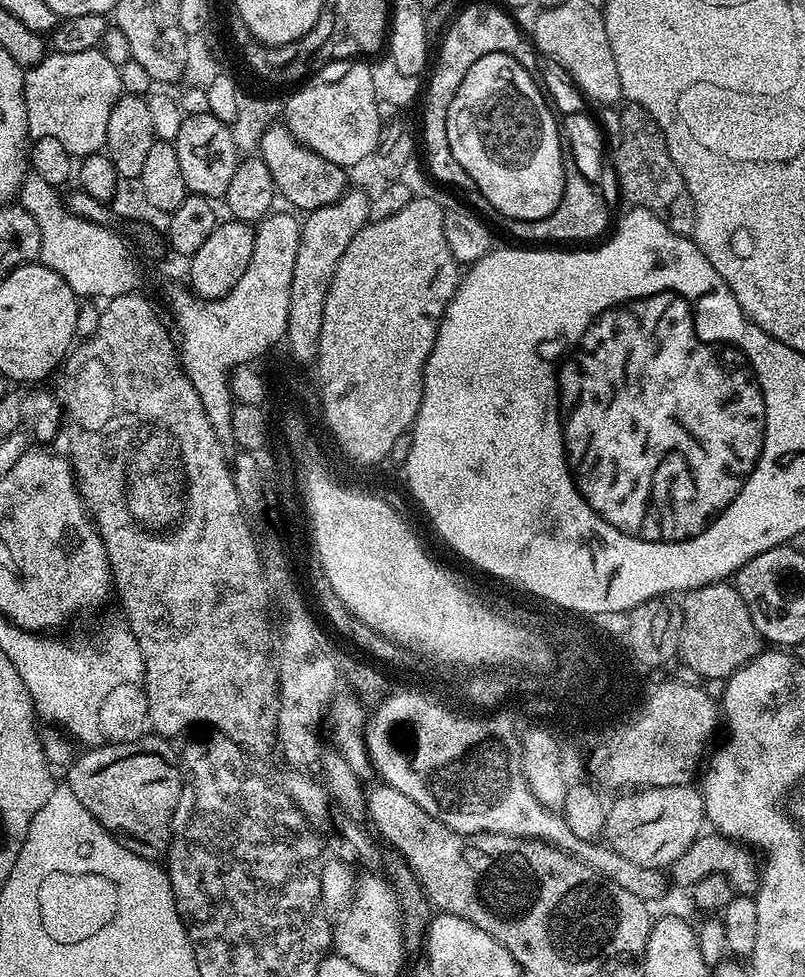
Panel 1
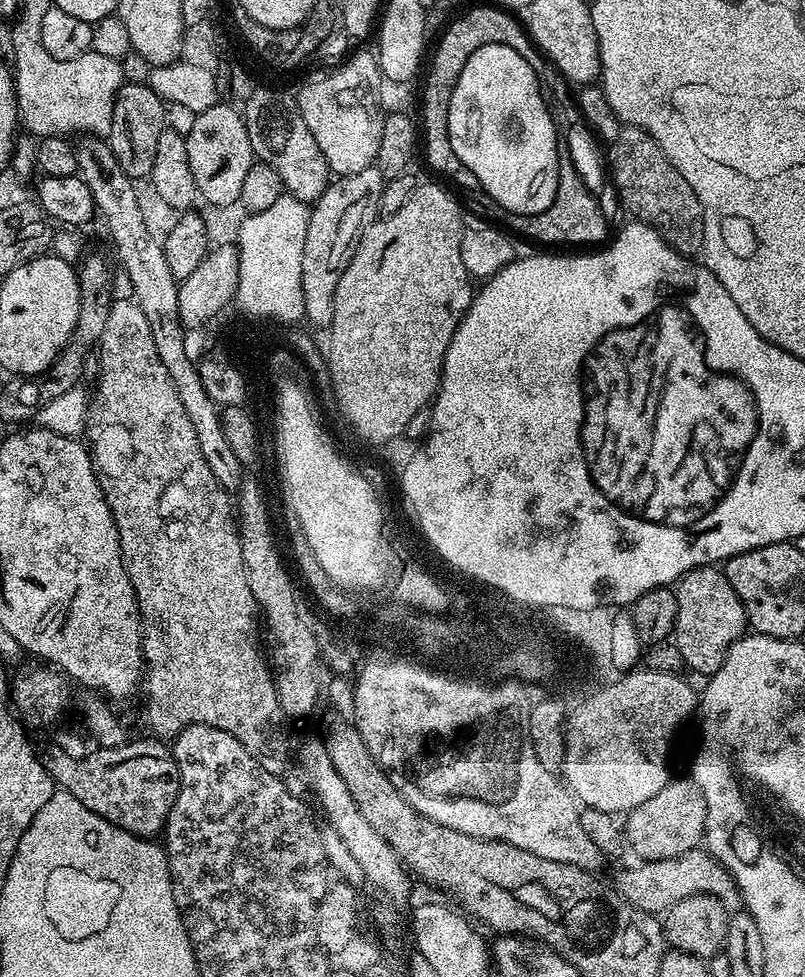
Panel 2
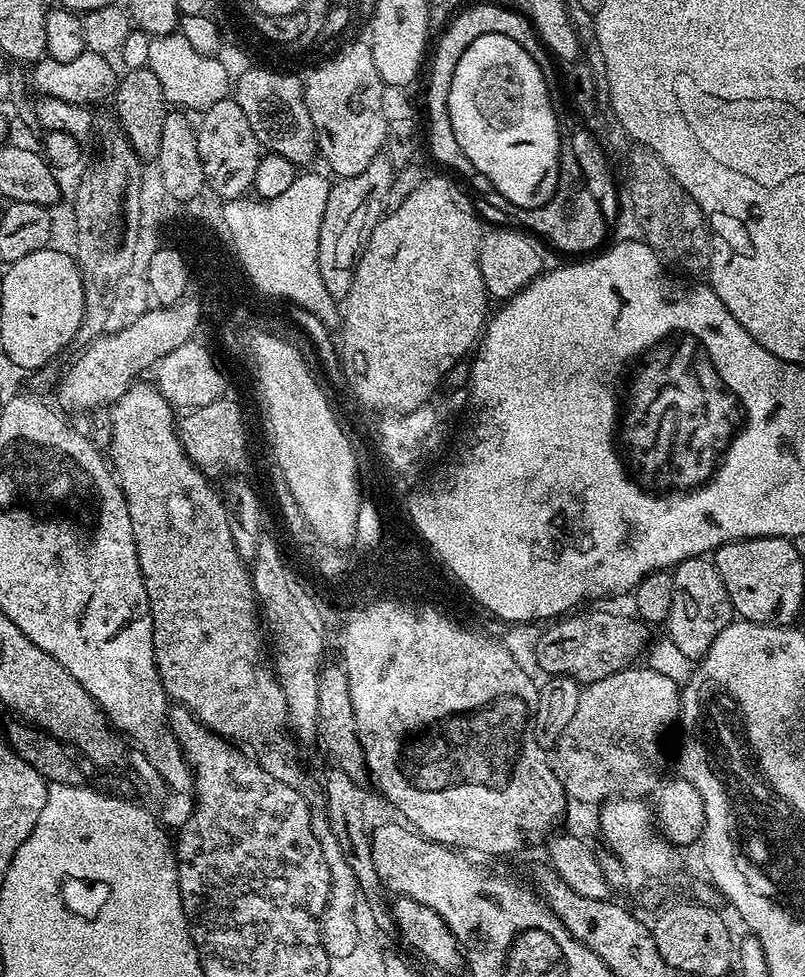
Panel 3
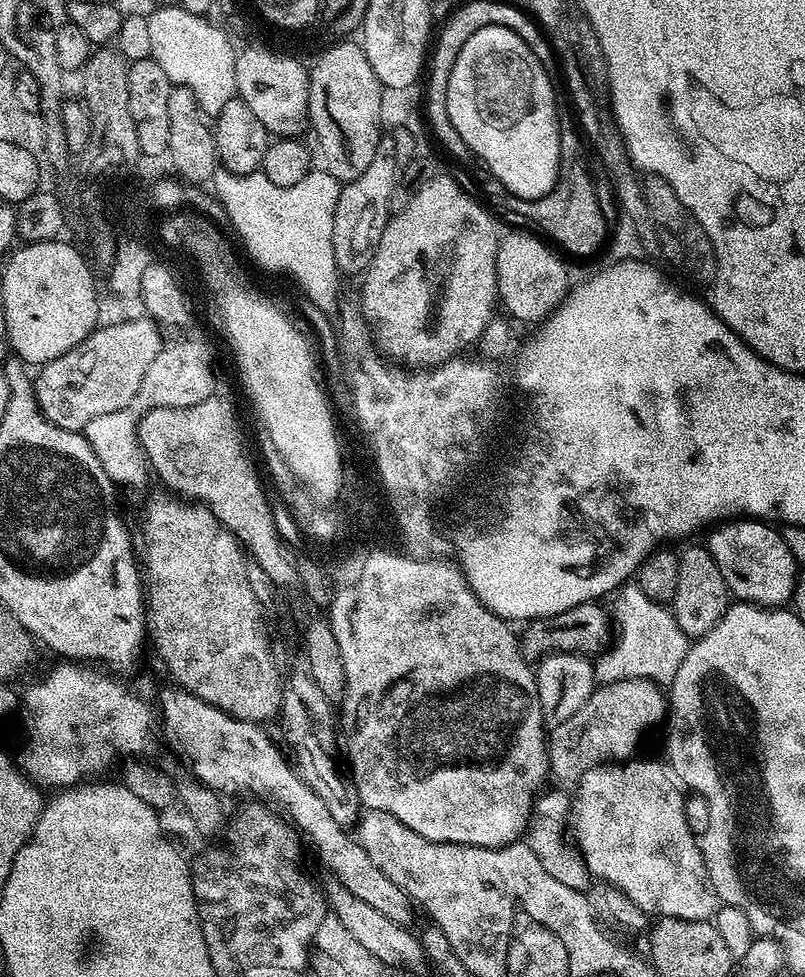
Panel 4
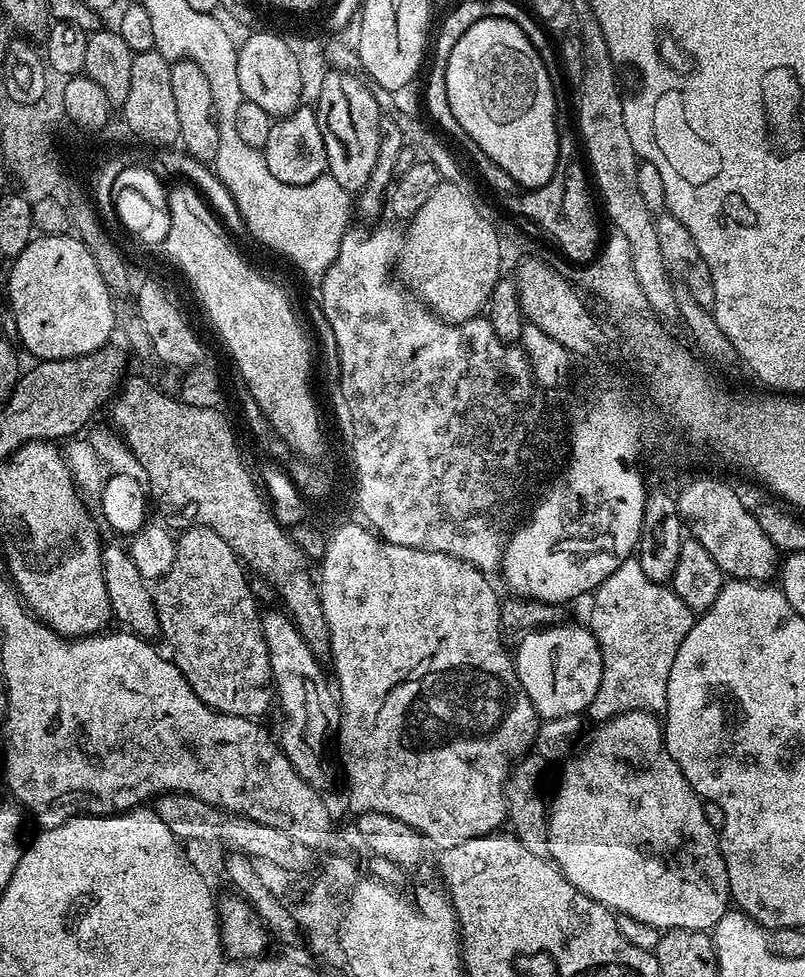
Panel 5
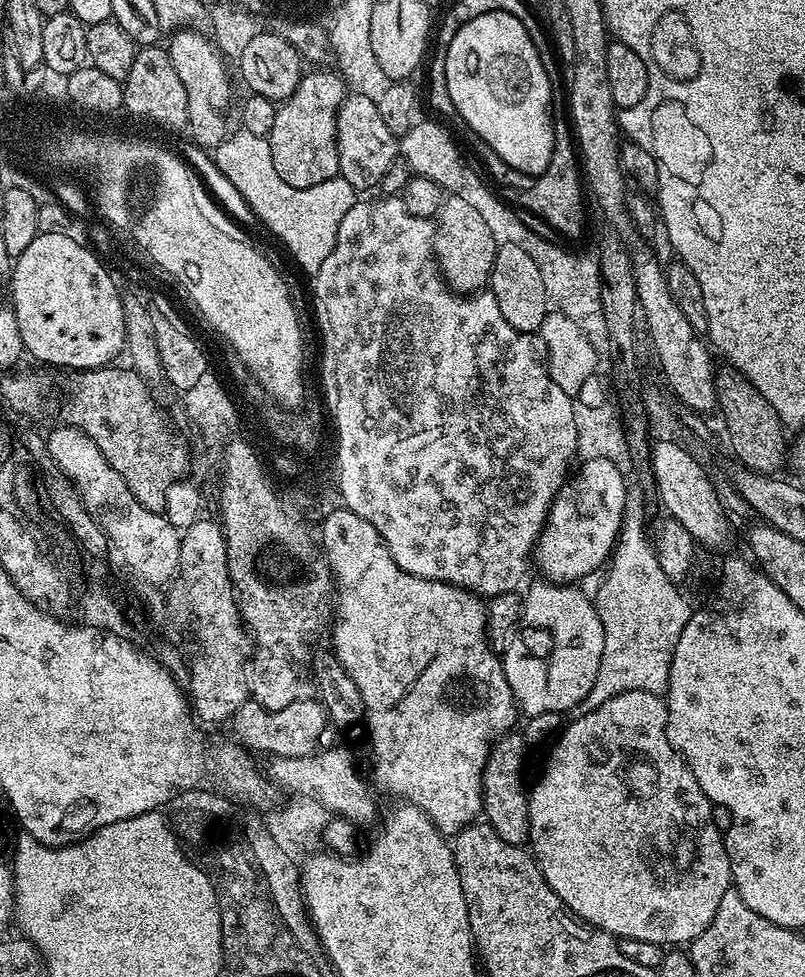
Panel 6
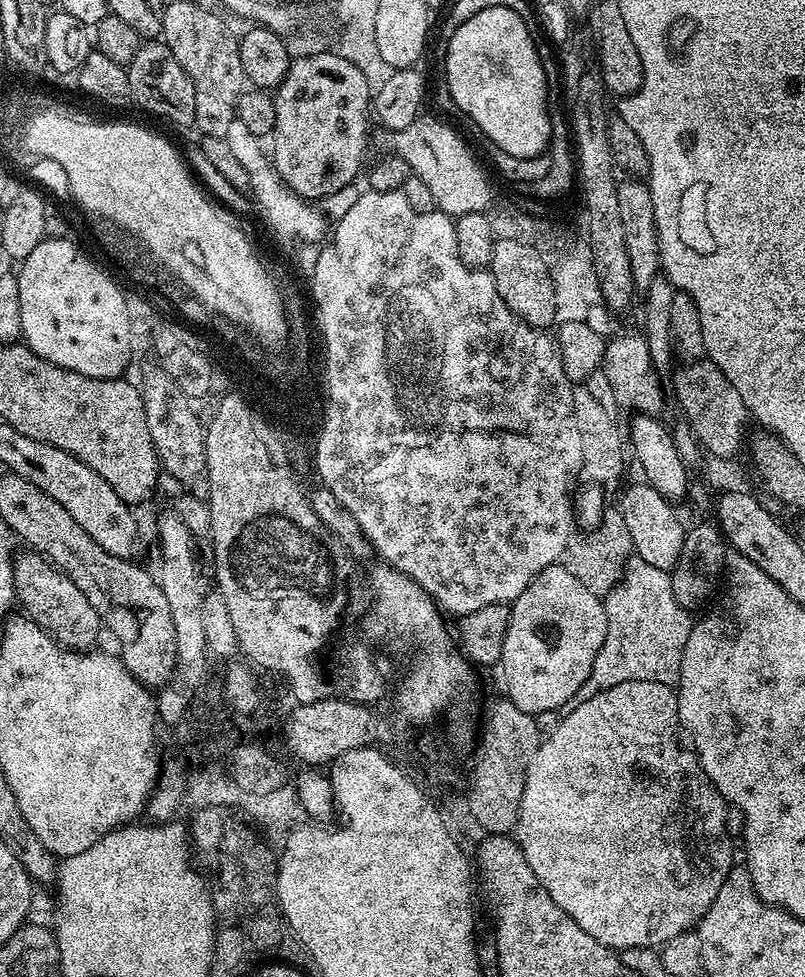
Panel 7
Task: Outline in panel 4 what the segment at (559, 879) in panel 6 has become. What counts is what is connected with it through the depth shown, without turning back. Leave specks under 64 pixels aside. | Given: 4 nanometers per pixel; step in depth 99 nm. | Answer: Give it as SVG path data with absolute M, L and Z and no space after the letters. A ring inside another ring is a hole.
M629 758L623 762L605 762L599 764L597 768L586 770L586 774L581 776L575 785L575 788L577 787L576 796L574 792L570 800L571 839L574 841L576 847L580 849L589 873L591 873L595 879L597 876L598 879L605 880L603 882L605 885L622 890L622 894L626 894L626 898L630 898L630 902L638 902L640 909L648 913L649 917L659 918L669 916L670 918L686 918L687 920L707 920L713 915L711 912L715 910L716 904L718 905L718 897L716 895L716 889L712 887L712 879L708 877L707 864L704 861L704 855L700 849L700 841L697 833L692 832L686 822L684 796L661 761L660 765L656 760L640 759L641 758Z

